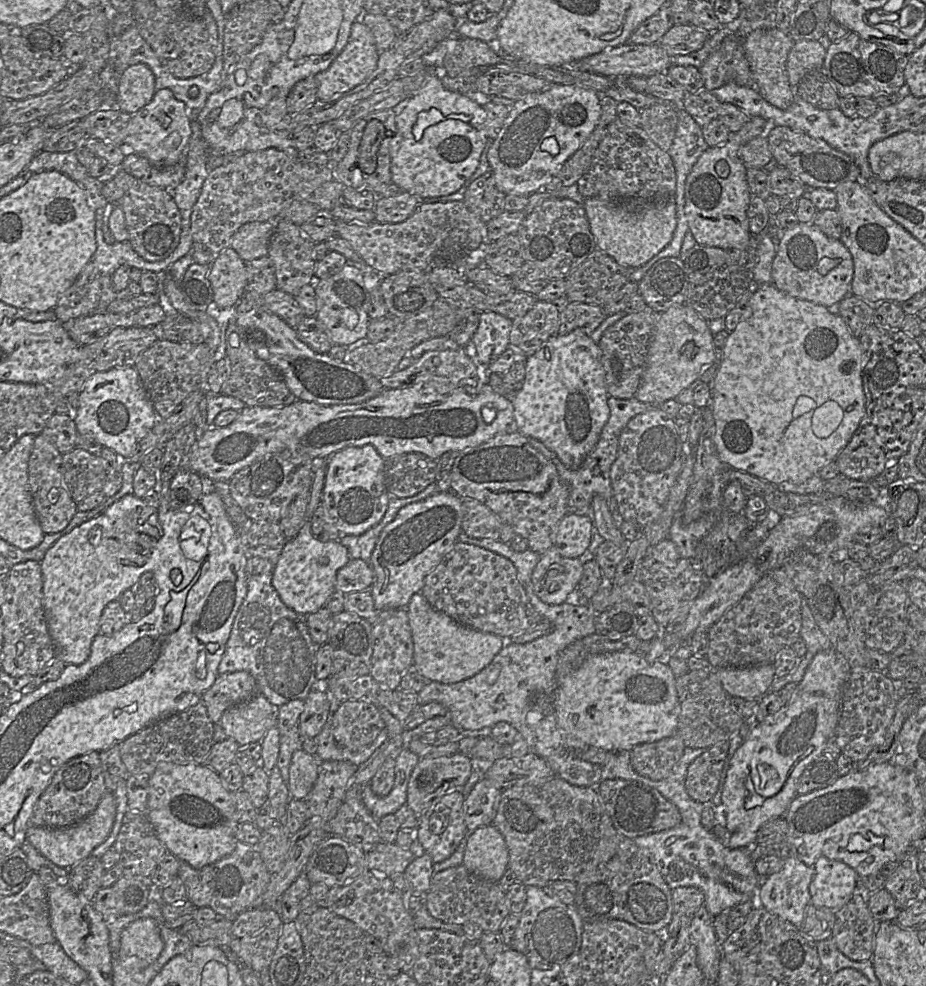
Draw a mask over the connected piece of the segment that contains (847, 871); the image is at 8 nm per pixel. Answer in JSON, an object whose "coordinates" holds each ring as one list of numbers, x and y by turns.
{"coordinates":[[819,857,812,867,814,875,809,884,809,894,810,903,814,906,835,912,841,909,858,892,858,875,853,868,844,862]]}

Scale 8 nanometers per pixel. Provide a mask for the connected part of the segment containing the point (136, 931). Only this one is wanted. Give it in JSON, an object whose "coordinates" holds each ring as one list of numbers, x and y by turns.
{"coordinates":[[149,917,131,922,120,937,120,956,124,965,145,968,154,962,163,949,157,922]]}

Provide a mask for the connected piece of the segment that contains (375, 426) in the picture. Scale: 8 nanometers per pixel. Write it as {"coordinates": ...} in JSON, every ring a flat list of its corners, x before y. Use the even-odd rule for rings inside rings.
{"coordinates":[[484,384,477,394,468,394,464,388,460,387,451,392,450,394,432,394,427,393,422,387,404,387,395,389,383,389,375,397,360,403,354,404,335,404,335,405,321,405,316,402,308,402,303,400,296,400,290,405,283,407,260,407,260,406,245,406,240,412,238,417,228,426,225,427,208,427,202,432,199,432,196,442,191,447,188,454,183,454,182,468,189,469,202,478,209,479,210,481,229,481,235,473,259,461,266,455,277,453,290,453,307,455,310,458,329,458,334,453,347,448,355,446,363,446,370,444,375,447,378,453,384,458,388,459,393,456,403,455,406,453,419,453,426,455,432,459,438,459,443,453,447,451,462,451,469,447,478,446,494,436,507,432,514,428,514,406,508,397,498,394,493,390,490,384],[489,406,495,410,495,418,491,423,486,423,481,416,481,409]]}

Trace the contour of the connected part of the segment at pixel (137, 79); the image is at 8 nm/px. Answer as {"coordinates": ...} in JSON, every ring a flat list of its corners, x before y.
{"coordinates":[[144,63,130,65,119,78,118,110,135,114,151,102,155,92,155,76,149,66]]}

